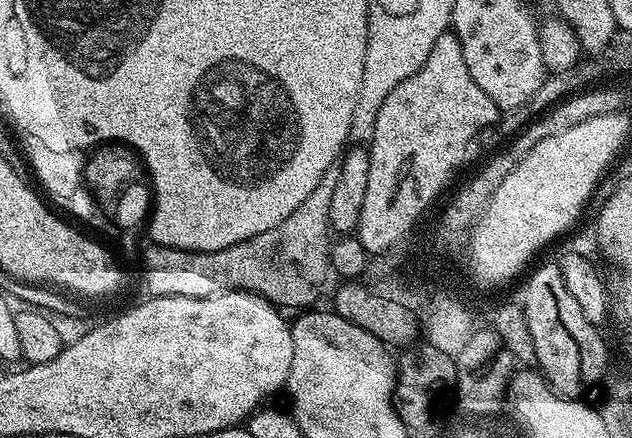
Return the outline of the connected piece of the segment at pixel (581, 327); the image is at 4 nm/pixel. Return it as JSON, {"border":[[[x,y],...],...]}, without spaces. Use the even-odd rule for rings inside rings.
{"border":[[[547,263],[529,275],[521,306],[525,321],[529,321],[529,333],[533,333],[538,370],[558,395],[567,399],[586,396],[586,391],[602,377],[607,367],[607,343],[599,336],[600,328],[588,321],[585,313],[581,313],[581,305],[577,305],[569,289],[565,289],[562,266]]]}

